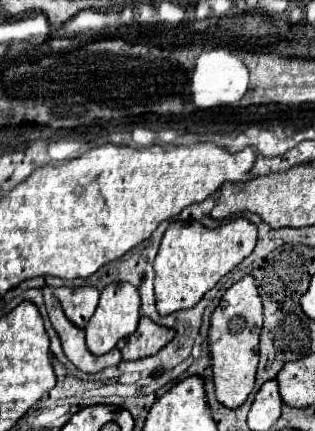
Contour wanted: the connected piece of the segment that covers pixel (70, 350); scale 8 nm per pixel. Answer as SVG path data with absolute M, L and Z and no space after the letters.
M44 287L44 301L46 301L46 309L48 309L48 317L52 321L52 327L56 331L56 335L62 341L64 353L66 357L84 373L98 373L106 367L118 365L122 361L120 351L112 349L106 355L94 355L88 351L86 341L84 341L84 331L80 327L76 327L72 321L66 319L58 299L54 297L50 287Z

